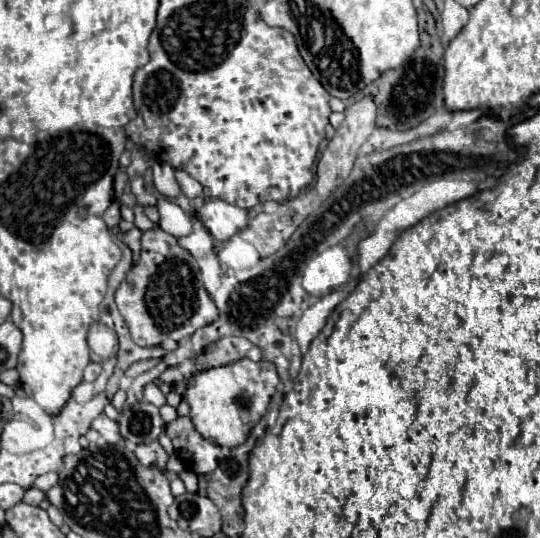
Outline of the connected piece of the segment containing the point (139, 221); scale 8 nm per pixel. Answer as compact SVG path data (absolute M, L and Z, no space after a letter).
M135 204L133 212L135 212L135 226L137 228L141 228L141 230L151 230L153 228L153 222L149 222L149 218L143 214L143 206Z

